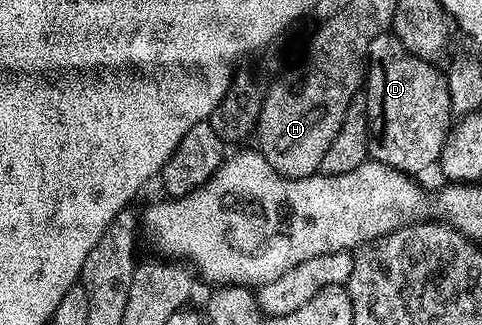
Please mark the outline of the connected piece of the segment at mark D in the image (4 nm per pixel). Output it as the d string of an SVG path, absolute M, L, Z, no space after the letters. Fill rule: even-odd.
M394 33L373 37L373 45L369 45L369 66L365 72L365 102L367 130L371 133L367 154L374 162L388 163L408 173L431 166L434 168L440 162L442 147L447 144L447 134L452 128L453 112L447 76L435 66L432 60L409 53Z

